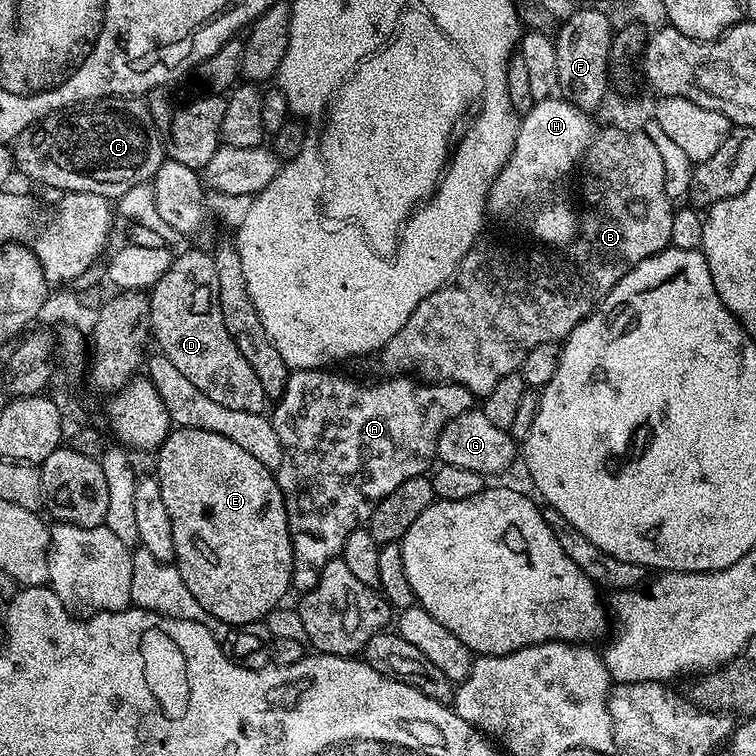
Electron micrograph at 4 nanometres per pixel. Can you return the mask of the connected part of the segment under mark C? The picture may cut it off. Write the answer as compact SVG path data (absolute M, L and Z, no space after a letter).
M106 96L51 112L37 124L31 124L14 141L14 164L19 175L21 172L48 188L60 188L61 193L93 192L99 196L119 198L130 190L130 186L149 183L165 159L164 141L160 139L160 131L148 105L135 96Z

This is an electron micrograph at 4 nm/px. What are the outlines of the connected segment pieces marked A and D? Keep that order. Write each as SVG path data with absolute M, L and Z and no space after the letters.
M327 367L322 368L297 368L289 371L286 390L282 390L279 400L275 401L273 412L270 412L270 419L278 438L282 442L282 462L274 470L278 486L284 495L286 502L286 514L288 515L288 529L292 539L292 588L297 593L303 594L314 590L326 562L337 559L343 553L346 538L356 528L367 525L370 514L390 490L402 486L406 478L423 476L433 467L436 460L436 439L442 434L442 430L454 418L458 418L464 412L471 412L474 408L474 397L466 386L449 384L447 382L421 382L408 374L392 374L389 380L380 380L377 384L363 384L360 380L351 380L340 372L328 372Z
M196 248L182 253L181 256L179 253L173 259L170 270L166 270L166 274L162 274L162 278L158 278L158 282L150 290L148 301L150 332L154 340L160 343L159 351L170 358L170 362L178 366L178 371L185 378L190 378L190 382L194 382L194 386L198 386L198 390L202 390L206 398L219 402L221 406L230 406L230 410L259 413L265 411L266 397L262 382L258 382L250 362L242 358L242 350L238 350L234 338L230 338L230 330L226 330L226 322L222 322L222 306L218 302L218 270L209 253L199 252Z

